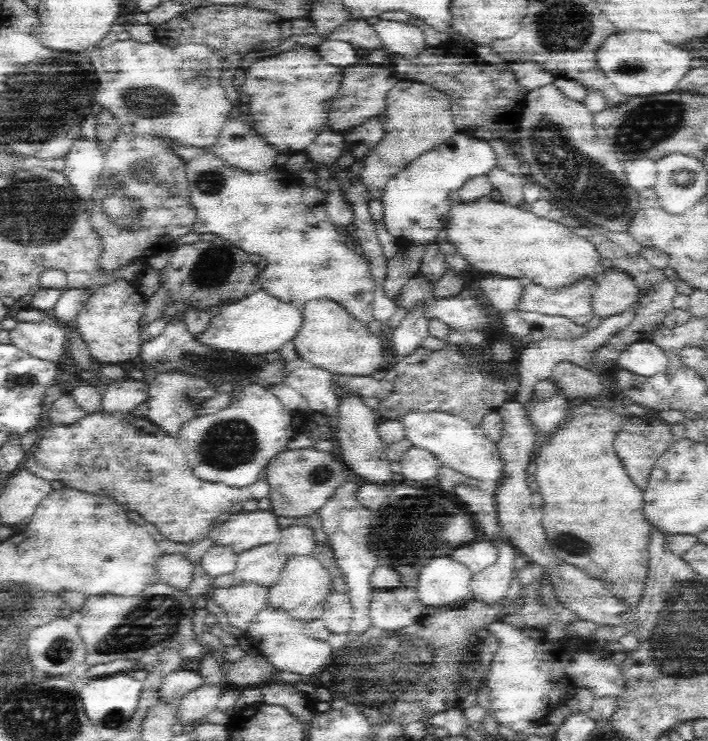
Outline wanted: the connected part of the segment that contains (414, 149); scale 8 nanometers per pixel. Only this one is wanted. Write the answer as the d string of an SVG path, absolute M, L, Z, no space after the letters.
M397 80L386 94L386 108L377 118L384 125L384 138L364 157L362 180L367 186L369 198L381 200L384 186L391 176L398 174L408 162L412 162L427 150L452 138L457 132L455 116L448 96L444 92L421 82Z

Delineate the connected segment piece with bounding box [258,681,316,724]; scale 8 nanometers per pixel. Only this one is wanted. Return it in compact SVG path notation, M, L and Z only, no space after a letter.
M268 682L258 686L263 693L264 704L284 705L294 716L298 717L302 723L308 724L316 715L310 711L310 701L297 692L292 684L284 682Z

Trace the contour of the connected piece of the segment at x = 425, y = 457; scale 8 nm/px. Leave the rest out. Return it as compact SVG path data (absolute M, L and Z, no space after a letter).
M412 446L402 454L399 460L401 463L401 474L404 480L434 480L438 468L441 467L440 461L431 452L423 448Z

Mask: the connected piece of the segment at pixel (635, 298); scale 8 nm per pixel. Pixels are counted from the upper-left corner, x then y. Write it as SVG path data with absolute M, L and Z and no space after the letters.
M618 269L606 271L593 294L592 311L594 317L606 320L635 310L642 292L635 288L634 282Z

